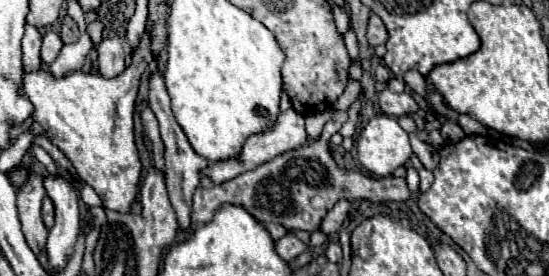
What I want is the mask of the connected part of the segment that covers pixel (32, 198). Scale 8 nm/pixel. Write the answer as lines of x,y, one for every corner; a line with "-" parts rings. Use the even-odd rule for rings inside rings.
34,172
30,174
28,182
16,192
22,232
26,236
28,246
34,250
34,254
46,252
46,232
48,230
44,228
42,216
40,216
40,206
42,206
44,196
46,192
42,186
42,176

